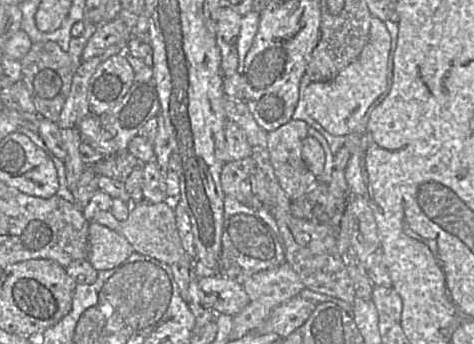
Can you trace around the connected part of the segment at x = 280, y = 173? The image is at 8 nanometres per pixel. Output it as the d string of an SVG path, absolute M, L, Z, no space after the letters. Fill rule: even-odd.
M291 120L268 135L268 151L274 175L291 202L307 196L320 183L302 157L302 145L307 137L313 136L310 135L309 125L303 120Z

